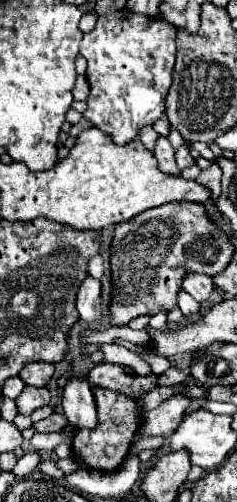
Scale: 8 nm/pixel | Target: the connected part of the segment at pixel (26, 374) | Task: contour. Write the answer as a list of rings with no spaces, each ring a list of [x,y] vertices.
[[[28,363],[26,367],[22,367],[22,371],[18,373],[18,377],[26,383],[26,385],[36,385],[36,387],[46,387],[48,381],[54,375],[54,365],[52,363]]]

